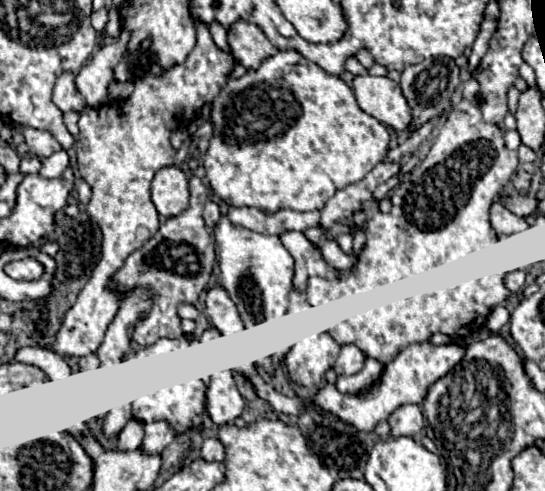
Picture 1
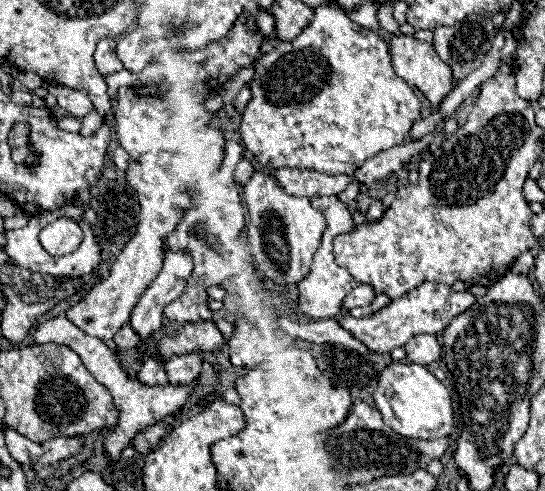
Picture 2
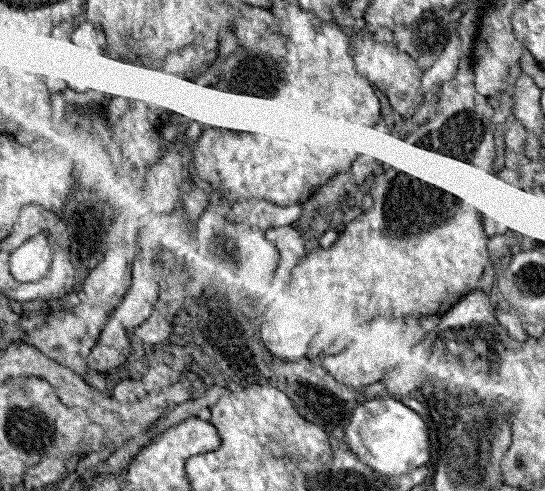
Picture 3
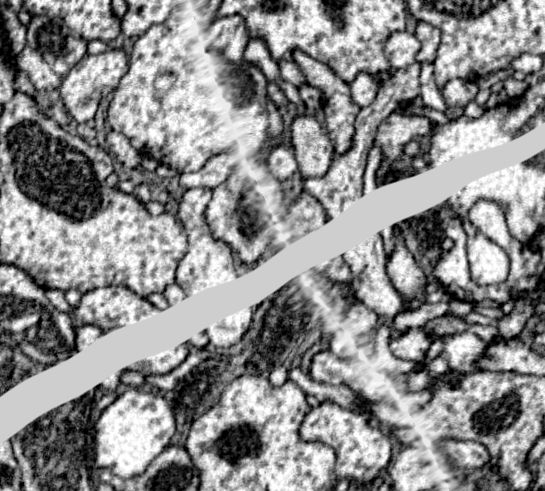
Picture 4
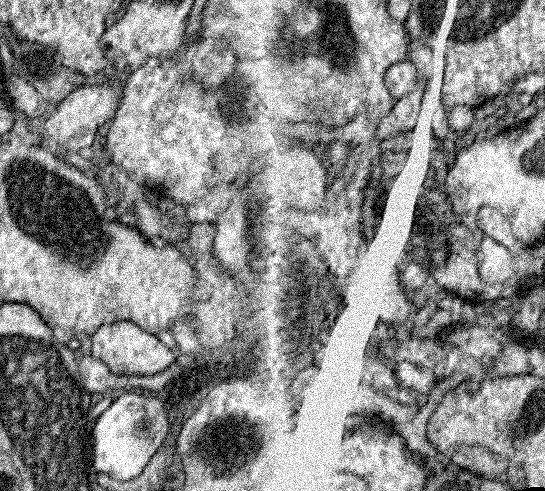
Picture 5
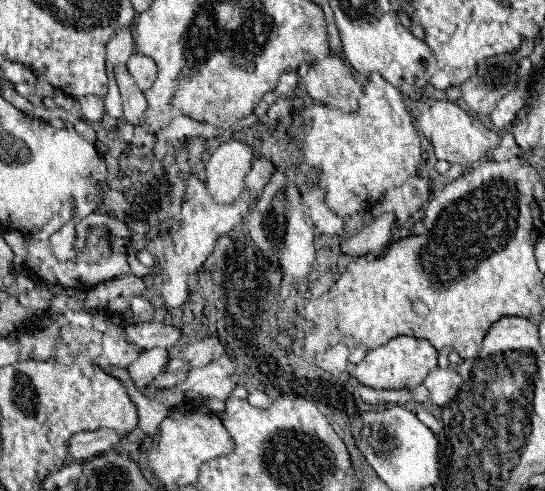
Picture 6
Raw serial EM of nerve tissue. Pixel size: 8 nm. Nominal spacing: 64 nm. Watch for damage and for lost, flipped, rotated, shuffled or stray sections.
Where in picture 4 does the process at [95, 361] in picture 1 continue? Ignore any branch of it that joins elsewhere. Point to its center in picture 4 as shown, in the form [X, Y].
[410, 346]

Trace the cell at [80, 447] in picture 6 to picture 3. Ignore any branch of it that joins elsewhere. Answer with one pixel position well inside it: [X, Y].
[48, 472]

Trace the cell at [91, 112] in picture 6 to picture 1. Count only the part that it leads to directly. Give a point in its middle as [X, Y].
[41, 144]

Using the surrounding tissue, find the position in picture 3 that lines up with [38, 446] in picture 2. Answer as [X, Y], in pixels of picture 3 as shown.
[11, 476]

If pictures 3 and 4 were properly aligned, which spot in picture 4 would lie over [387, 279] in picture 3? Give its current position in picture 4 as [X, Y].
[95, 249]

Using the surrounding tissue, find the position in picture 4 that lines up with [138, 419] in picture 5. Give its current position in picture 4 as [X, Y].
[144, 417]

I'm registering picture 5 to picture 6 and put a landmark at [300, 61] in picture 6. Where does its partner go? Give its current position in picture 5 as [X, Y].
[232, 48]

